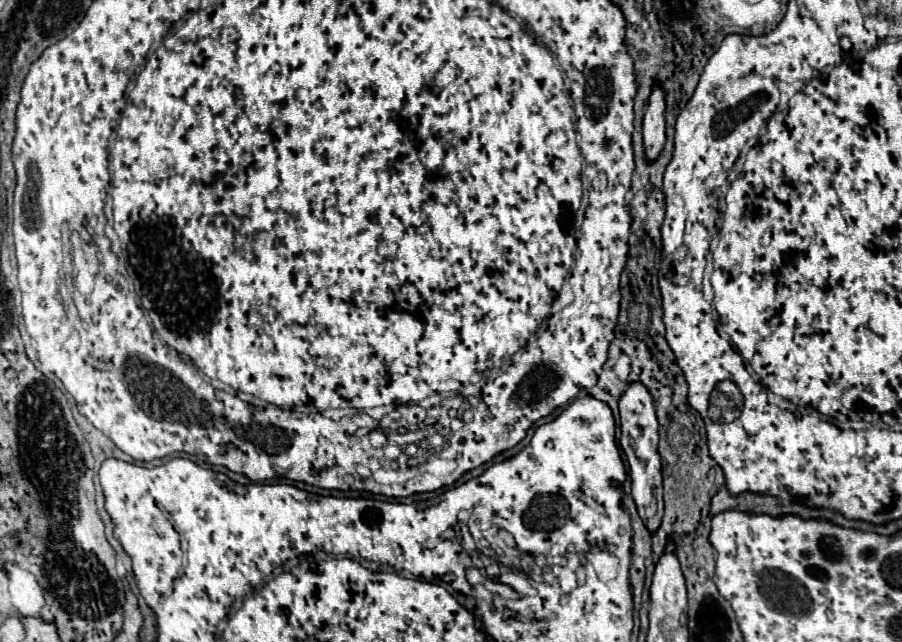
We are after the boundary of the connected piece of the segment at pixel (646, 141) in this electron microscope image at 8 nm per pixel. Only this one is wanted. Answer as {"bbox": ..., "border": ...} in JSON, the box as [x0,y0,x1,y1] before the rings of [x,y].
{"bbox":[643,82,665,162],"border":[[[655,82],[653,94],[649,98],[649,106],[643,118],[643,146],[647,162],[657,160],[665,144],[665,100],[661,84]]]}

